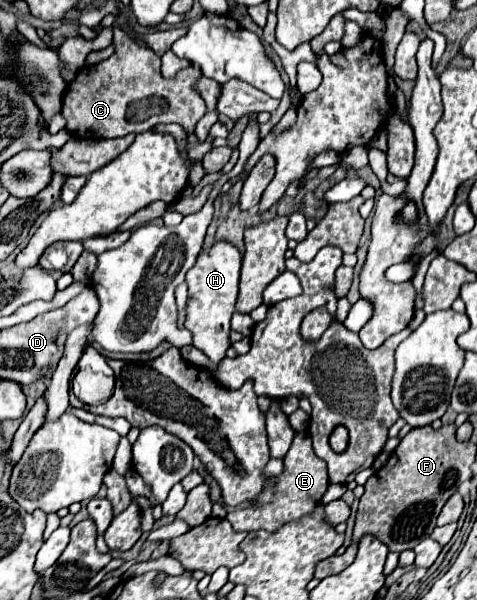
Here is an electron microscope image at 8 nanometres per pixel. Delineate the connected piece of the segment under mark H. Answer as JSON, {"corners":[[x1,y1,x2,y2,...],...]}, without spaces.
{"corners":[[223,240,213,242,211,248,201,250,195,266,187,272,187,286,189,286,189,298,185,308,185,328,193,334,193,346,201,350,209,362,205,368,209,368,215,376,215,370,219,362,225,358,229,342,229,320,235,312,235,300,237,300,237,286,239,286,239,268,241,268,241,254,239,250]]}

